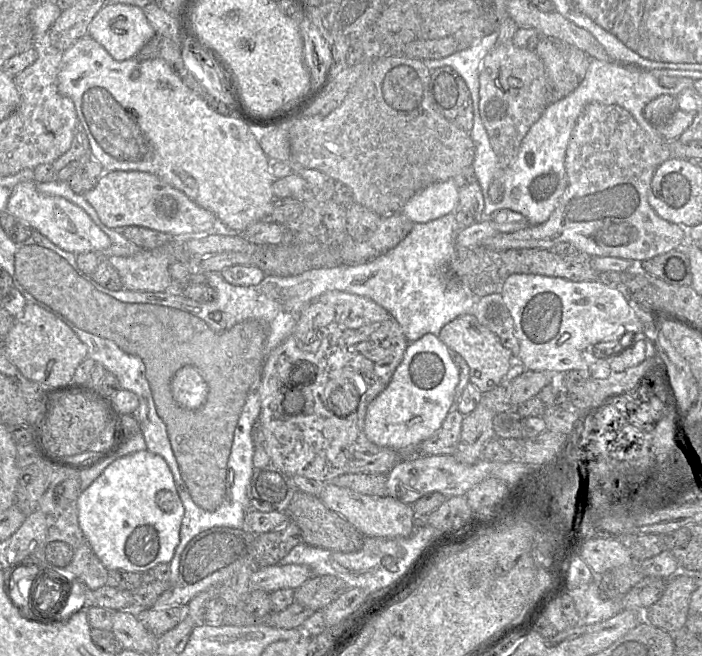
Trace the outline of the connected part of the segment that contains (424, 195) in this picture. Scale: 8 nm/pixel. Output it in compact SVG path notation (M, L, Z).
M453 179L429 185L400 211L414 223L425 223L458 210L460 188Z

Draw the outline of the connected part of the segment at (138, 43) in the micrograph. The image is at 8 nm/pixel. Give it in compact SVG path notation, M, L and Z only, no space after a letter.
M106 3L89 25L88 35L101 44L117 61L135 57L156 34L143 8L123 3Z

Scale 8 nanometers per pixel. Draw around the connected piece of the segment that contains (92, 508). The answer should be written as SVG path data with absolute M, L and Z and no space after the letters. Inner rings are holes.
M149 450L136 451L112 462L102 474L78 498L79 526L88 540L92 550L107 570L123 570L127 572L142 572L154 568L160 563L170 563L180 541L180 528L185 514L185 508L176 489L176 484L170 467L165 459Z

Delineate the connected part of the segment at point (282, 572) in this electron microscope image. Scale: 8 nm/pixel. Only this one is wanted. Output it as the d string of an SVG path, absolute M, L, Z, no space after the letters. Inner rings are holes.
M275 564L255 569L250 577L251 587L268 593L280 589L296 590L312 577L312 570L300 564Z

